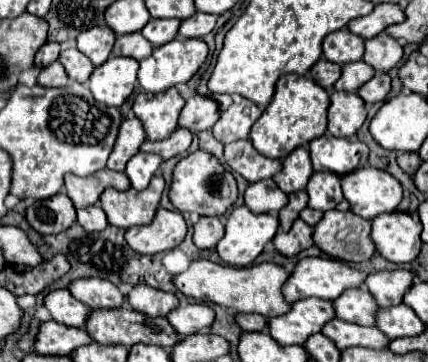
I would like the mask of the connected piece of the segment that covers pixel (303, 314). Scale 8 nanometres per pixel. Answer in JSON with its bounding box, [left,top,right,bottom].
[269,299,335,345]

